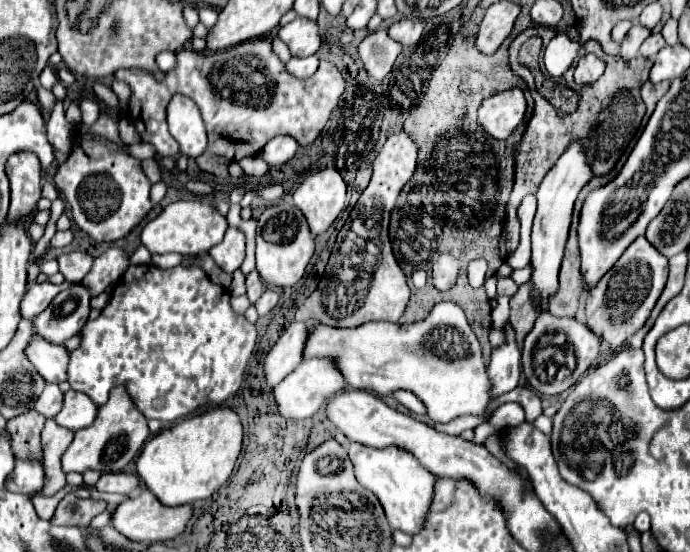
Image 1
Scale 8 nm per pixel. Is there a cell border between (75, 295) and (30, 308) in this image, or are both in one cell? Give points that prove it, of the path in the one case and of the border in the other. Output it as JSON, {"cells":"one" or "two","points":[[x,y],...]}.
{"cells":"two","points":[[33,321],[39,313],[46,310],[50,302],[55,298],[55,295],[58,295],[63,289],[70,287],[71,283]]}

